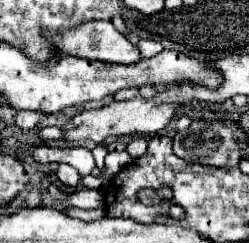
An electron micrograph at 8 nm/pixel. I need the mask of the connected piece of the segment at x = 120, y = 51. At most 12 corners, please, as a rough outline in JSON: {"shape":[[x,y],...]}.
{"shape":[[111,21],[59,37],[63,53],[137,63],[141,51]]}

